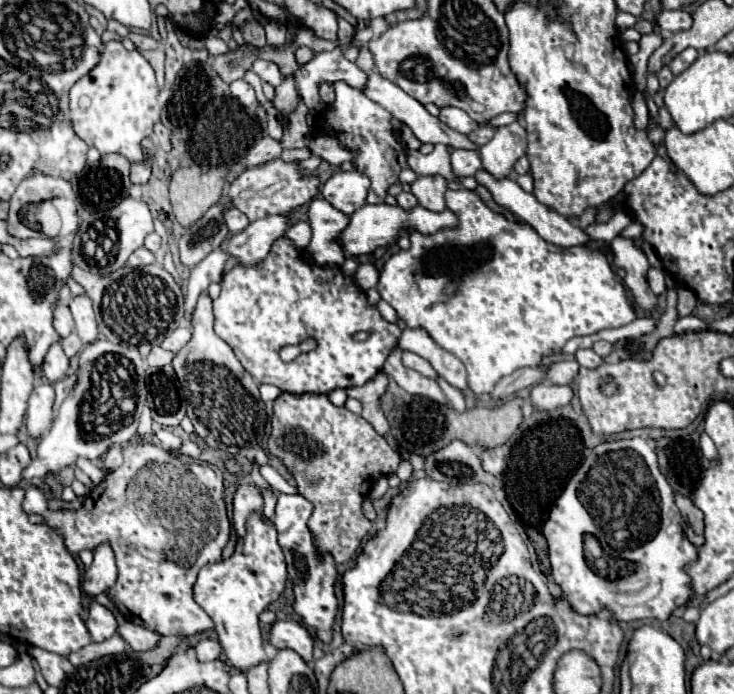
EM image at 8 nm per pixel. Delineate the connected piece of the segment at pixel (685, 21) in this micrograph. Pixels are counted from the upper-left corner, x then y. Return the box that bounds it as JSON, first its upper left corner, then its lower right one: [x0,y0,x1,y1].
[658,10,692,32]

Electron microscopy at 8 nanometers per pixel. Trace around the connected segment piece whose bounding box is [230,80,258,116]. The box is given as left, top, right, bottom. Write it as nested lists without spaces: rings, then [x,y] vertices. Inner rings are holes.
[[[234,80],[234,82],[230,84],[230,90],[232,90],[232,96],[244,104],[246,112],[251,116],[254,115],[256,107],[258,106],[254,88],[252,88],[246,80]]]

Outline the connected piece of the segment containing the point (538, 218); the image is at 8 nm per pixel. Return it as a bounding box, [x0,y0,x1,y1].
[474,170,590,248]

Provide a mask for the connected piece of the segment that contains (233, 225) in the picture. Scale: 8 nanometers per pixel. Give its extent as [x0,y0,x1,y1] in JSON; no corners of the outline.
[224,206,250,234]

